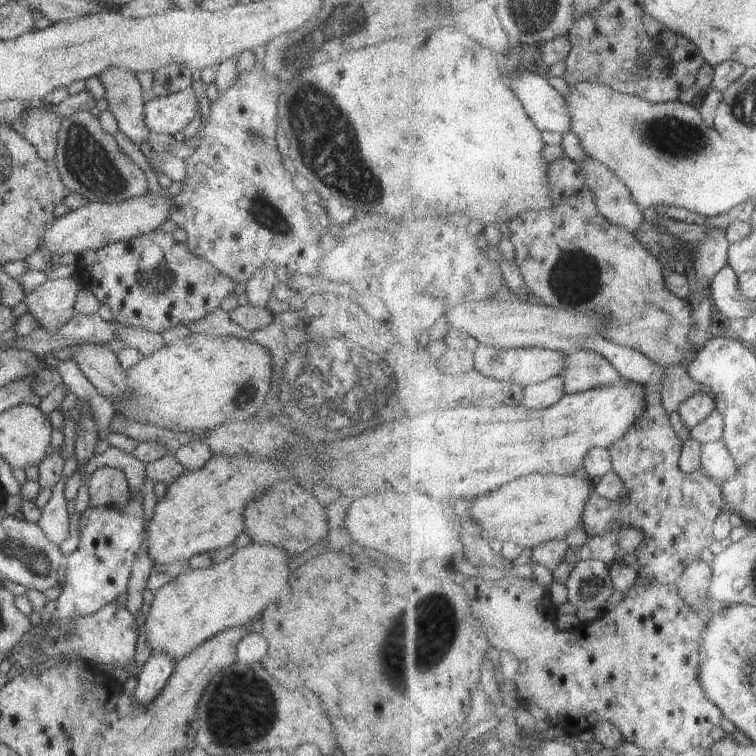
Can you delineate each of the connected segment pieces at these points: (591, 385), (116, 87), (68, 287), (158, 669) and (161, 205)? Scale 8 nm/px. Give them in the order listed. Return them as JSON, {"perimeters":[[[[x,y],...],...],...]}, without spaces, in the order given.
{"perimeters":[[[[595,351],[568,356],[562,376],[566,380],[566,391],[572,394],[624,384],[622,374],[612,361]]],[[[111,69],[99,79],[118,131],[140,149],[142,144],[148,143],[151,132],[143,124],[142,89],[136,76],[124,70]]],[[[72,276],[59,280],[47,280],[35,290],[24,293],[24,304],[45,330],[53,331],[67,324],[73,313],[78,294],[83,290]]],[[[151,652],[150,658],[137,677],[138,686],[133,693],[133,698],[140,707],[148,707],[153,699],[162,693],[168,678],[173,674],[175,664],[173,659],[161,653]]],[[[150,193],[143,198],[129,199],[122,203],[88,202],[81,208],[68,212],[55,220],[45,229],[39,249],[45,258],[53,255],[74,254],[80,256],[89,251],[96,251],[105,245],[122,240],[131,240],[158,231],[158,226],[168,219],[169,198],[152,196]]]]}

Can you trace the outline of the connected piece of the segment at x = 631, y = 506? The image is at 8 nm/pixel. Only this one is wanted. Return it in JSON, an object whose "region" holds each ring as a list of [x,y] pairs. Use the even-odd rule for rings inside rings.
{"region":[[[646,385],[646,400],[648,410],[642,420],[622,440],[608,448],[612,452],[614,471],[628,486],[628,498],[624,502],[612,502],[594,492],[584,508],[584,525],[589,536],[622,526],[643,530],[646,542],[633,557],[642,586],[679,585],[684,572],[703,559],[704,550],[716,544],[715,526],[726,509],[726,500],[722,484],[704,468],[690,474],[682,470],[685,443],[672,428],[659,386]]]}

